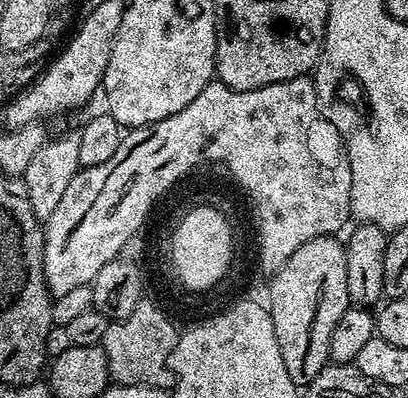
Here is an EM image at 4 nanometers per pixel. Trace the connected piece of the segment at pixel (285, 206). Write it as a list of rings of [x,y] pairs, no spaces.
[[[306,76],[267,84],[263,88],[255,88],[254,90],[232,90],[223,85],[222,82],[214,80],[205,85],[203,92],[199,92],[199,96],[195,96],[195,100],[191,100],[191,104],[187,104],[187,108],[175,112],[175,116],[167,116],[163,120],[152,122],[146,126],[132,127],[122,137],[119,149],[115,151],[115,156],[111,156],[111,160],[107,160],[107,164],[87,166],[77,171],[77,174],[71,180],[71,184],[67,184],[67,192],[63,192],[59,205],[55,207],[55,212],[51,212],[51,216],[44,223],[45,260],[43,270],[50,295],[56,296],[63,292],[71,292],[71,288],[90,285],[93,277],[99,272],[99,268],[103,268],[103,264],[107,264],[112,258],[120,255],[123,244],[127,244],[130,236],[142,233],[143,227],[146,225],[142,215],[149,205],[150,199],[153,199],[153,196],[157,194],[157,191],[161,191],[162,187],[168,186],[169,182],[173,181],[173,178],[178,174],[181,174],[182,170],[186,170],[190,163],[197,162],[198,159],[225,158],[225,161],[229,162],[229,165],[236,171],[241,182],[244,182],[245,186],[248,186],[249,190],[252,191],[253,197],[257,200],[261,216],[262,249],[255,258],[264,259],[264,263],[267,264],[267,271],[272,272],[279,269],[294,252],[299,248],[303,248],[303,244],[307,244],[307,240],[340,235],[342,233],[340,230],[344,228],[345,221],[350,221],[351,218],[351,168],[349,167],[348,157],[343,156],[343,146],[338,135],[333,132],[321,134],[321,122],[323,123],[323,115],[317,104],[317,90],[313,87],[312,77]]]

